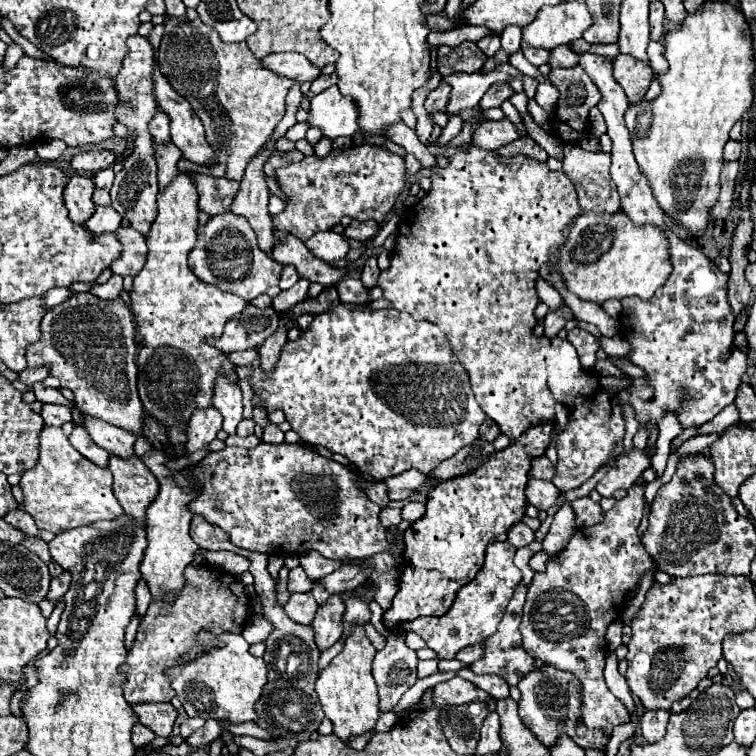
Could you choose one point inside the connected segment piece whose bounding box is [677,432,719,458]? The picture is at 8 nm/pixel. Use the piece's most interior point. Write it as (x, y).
(700, 443)

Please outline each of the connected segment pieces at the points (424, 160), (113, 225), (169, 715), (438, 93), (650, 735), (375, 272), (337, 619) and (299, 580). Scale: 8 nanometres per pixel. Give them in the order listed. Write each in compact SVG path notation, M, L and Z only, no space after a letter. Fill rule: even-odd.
M403 122L391 124L391 126L389 126L389 132L385 132L385 136L387 136L389 140L393 140L395 144L403 146L409 154L413 154L413 156L419 160L421 166L435 166L435 164L437 164L435 156L427 152L427 146L421 144L419 138L417 138L417 134L415 134L411 128L407 128Z
M97 206L97 212L87 220L87 228L93 234L103 234L103 232L115 232L121 224L121 216L117 210L111 206Z
M133 704L133 712L137 722L155 732L155 736L171 736L177 718L177 710L171 704Z
M441 82L441 84L439 84L439 88L437 88L437 90L433 90L433 92L427 96L427 100L425 100L425 110L427 110L431 116L433 116L433 114L437 114L437 112L445 112L445 114L447 114L449 94L451 94L449 86L447 86L445 82Z
M651 710L651 712L645 712L645 714L641 716L641 720L639 720L643 738L645 738L649 744L659 742L659 740L665 736L667 720L669 720L669 712L665 712L665 710Z
M375 256L369 258L367 264L365 264L365 268L363 268L363 276L361 276L361 280L363 280L366 288L375 288L375 286L377 286L379 272L381 272L381 270L378 268L377 258L375 258Z
M329 596L329 600L317 608L313 618L313 630L315 630L315 642L321 650L333 646L341 638L343 614L345 614L345 604L341 604L341 596Z
M301 566L289 570L289 592L309 592L313 588L313 580L305 574Z

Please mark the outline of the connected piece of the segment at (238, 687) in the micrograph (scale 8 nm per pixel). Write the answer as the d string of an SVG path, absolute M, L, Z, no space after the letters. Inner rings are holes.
M199 632L199 644L211 644L213 640L223 640L225 648L213 648L211 652L201 654L197 660L181 664L167 670L167 678L177 692L187 716L191 718L213 718L227 720L231 724L239 722L257 722L255 702L261 698L263 686L267 684L267 664L261 658L249 654L249 644L239 634L221 634L213 636L211 632Z

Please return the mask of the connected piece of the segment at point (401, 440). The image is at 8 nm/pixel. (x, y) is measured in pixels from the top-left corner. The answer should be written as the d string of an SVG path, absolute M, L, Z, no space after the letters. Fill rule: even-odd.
M339 304L315 316L297 340L289 340L281 348L281 358L271 374L263 374L259 354L249 366L253 396L261 398L259 406L265 412L283 410L287 422L303 442L325 446L333 454L349 458L359 472L375 480L385 480L411 468L433 472L437 464L451 458L459 448L475 442L479 426L485 420L485 412L475 402L469 374L453 356L441 328L419 322L395 308L353 310L349 304Z

